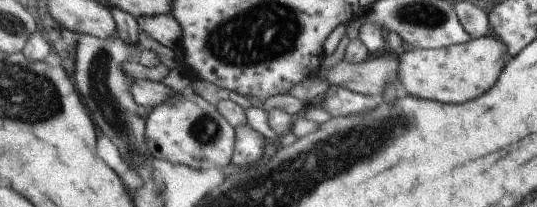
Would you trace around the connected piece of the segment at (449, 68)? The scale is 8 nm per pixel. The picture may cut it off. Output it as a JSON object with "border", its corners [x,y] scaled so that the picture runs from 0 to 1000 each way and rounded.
{"border":[[[916,174],[877,184],[860,217],[823,232],[790,237],[760,222],[741,266],[741,406],[749,449],[760,440],[764,459],[782,478],[819,498],[864,498],[883,469],[894,469],[924,401],[935,324],[946,295],[942,237],[946,227],[935,208],[935,188]]]}

